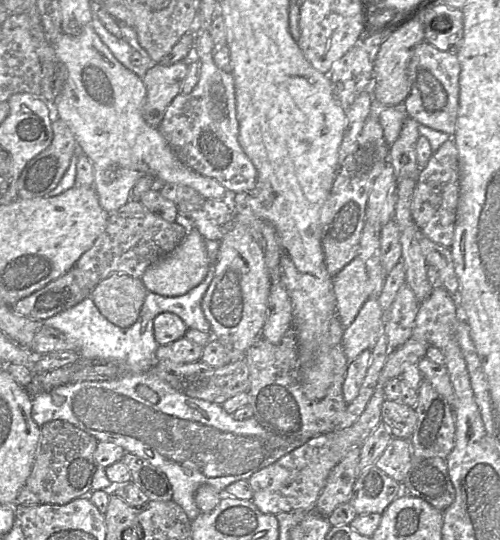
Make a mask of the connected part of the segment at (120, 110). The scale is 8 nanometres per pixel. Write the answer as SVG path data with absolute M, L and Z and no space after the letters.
M91 24L83 27L76 36L60 33L53 45L56 57L67 69L67 79L56 96L53 104L62 119L73 132L76 143L90 159L94 169L93 187L100 206L108 213L125 205L131 198L131 190L137 180L150 175L165 183L185 185L196 190L205 199L226 198L227 189L216 179L202 175L184 165L156 127L146 123L142 115L142 106L146 98L146 87L142 78L123 66L101 41Z

